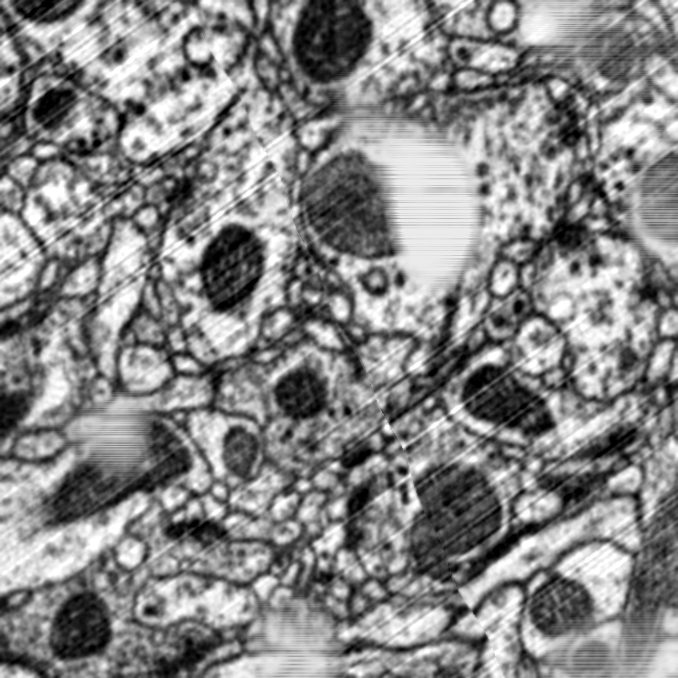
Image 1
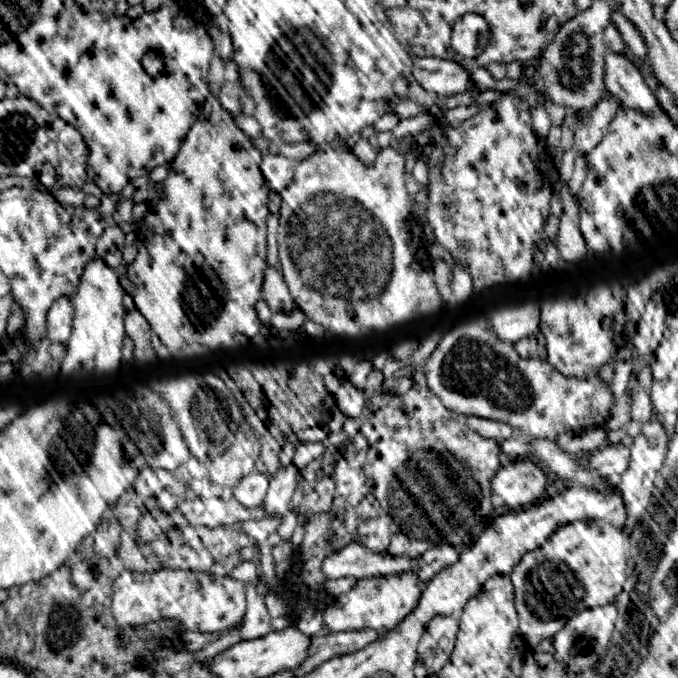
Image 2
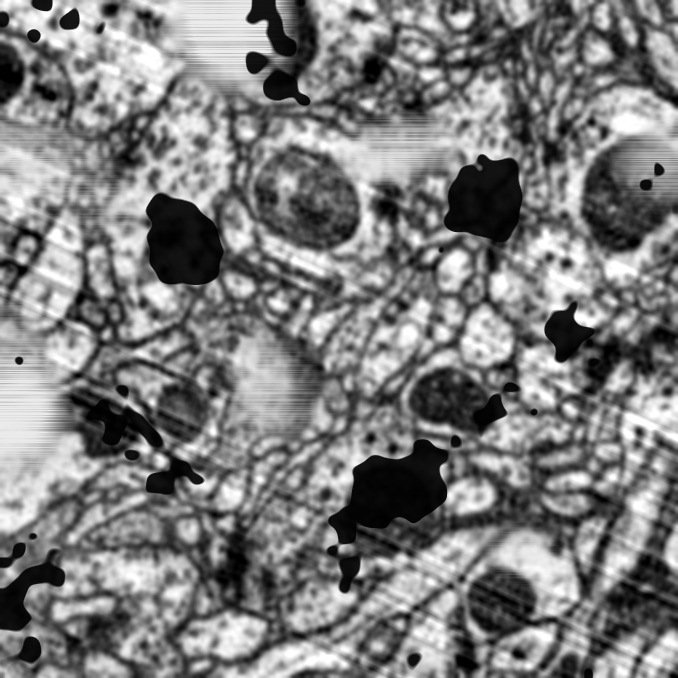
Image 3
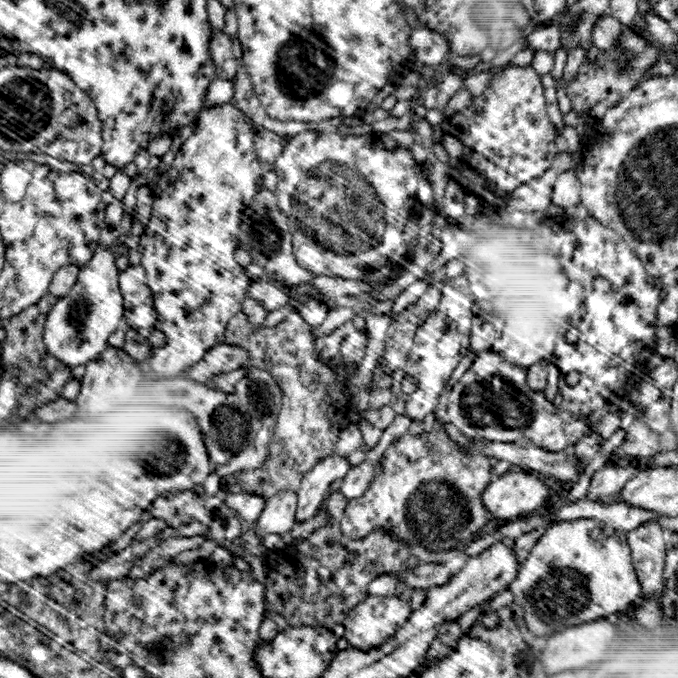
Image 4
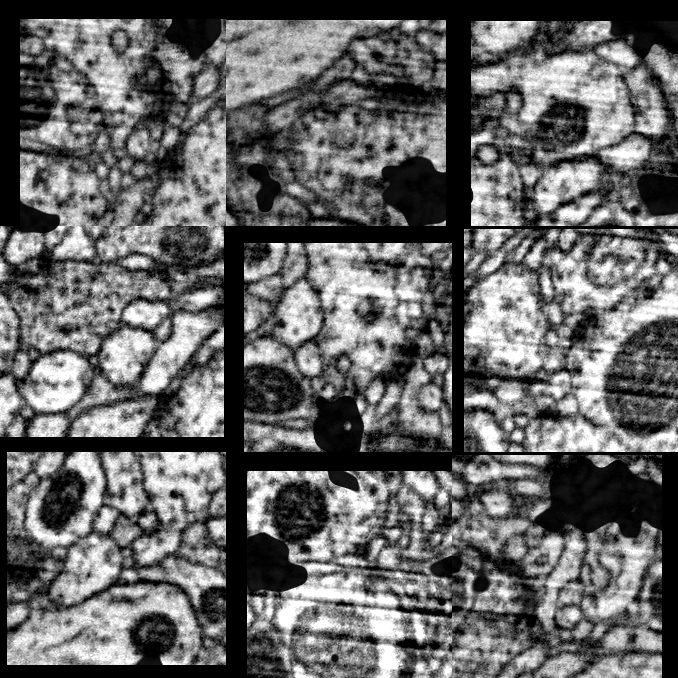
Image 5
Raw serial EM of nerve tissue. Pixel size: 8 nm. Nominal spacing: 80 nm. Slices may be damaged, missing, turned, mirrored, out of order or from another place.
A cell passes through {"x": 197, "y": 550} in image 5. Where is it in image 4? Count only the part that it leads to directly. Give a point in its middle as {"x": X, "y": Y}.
{"x": 315, "y": 413}

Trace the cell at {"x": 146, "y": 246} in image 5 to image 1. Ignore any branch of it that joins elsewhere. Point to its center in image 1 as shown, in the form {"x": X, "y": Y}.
{"x": 453, "y": 493}

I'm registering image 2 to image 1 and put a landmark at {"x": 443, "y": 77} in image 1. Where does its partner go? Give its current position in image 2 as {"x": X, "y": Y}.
{"x": 414, "y": 102}

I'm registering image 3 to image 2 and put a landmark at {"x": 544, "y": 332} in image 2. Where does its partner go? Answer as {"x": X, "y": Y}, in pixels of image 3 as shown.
{"x": 518, "y": 366}

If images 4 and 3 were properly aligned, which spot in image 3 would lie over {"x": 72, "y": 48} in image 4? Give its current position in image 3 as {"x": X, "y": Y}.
{"x": 49, "y": 20}

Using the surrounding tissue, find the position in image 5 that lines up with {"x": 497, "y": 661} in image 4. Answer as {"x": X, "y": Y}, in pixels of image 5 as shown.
{"x": 496, "y": 195}

